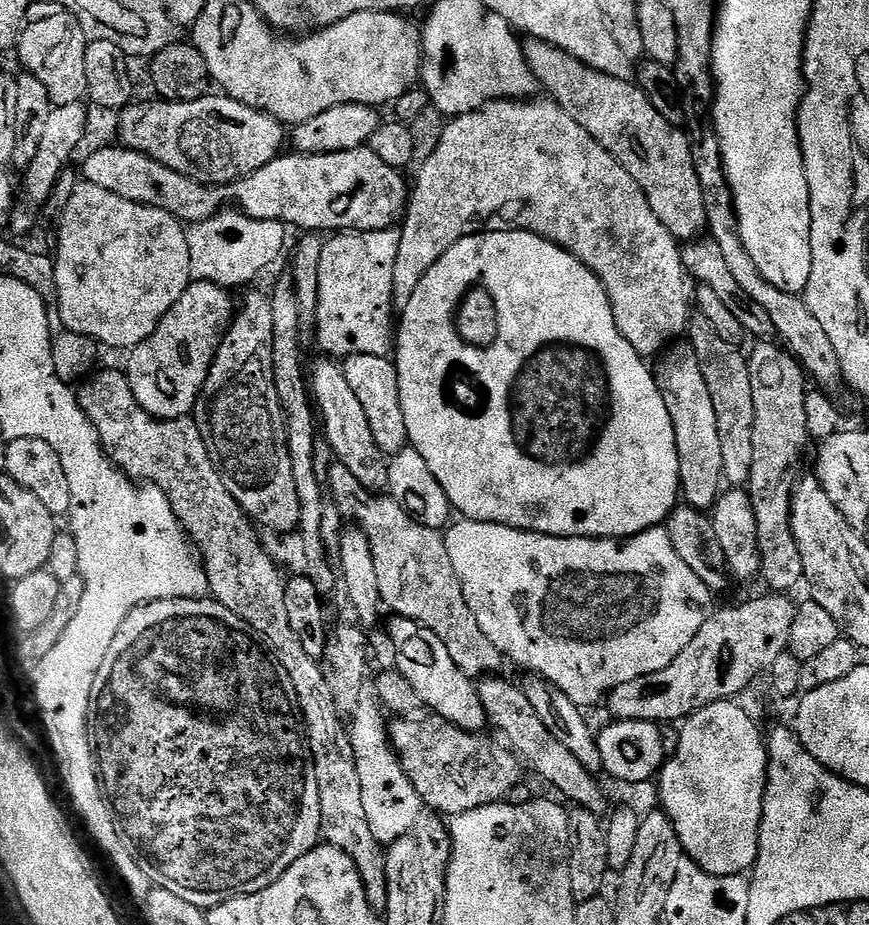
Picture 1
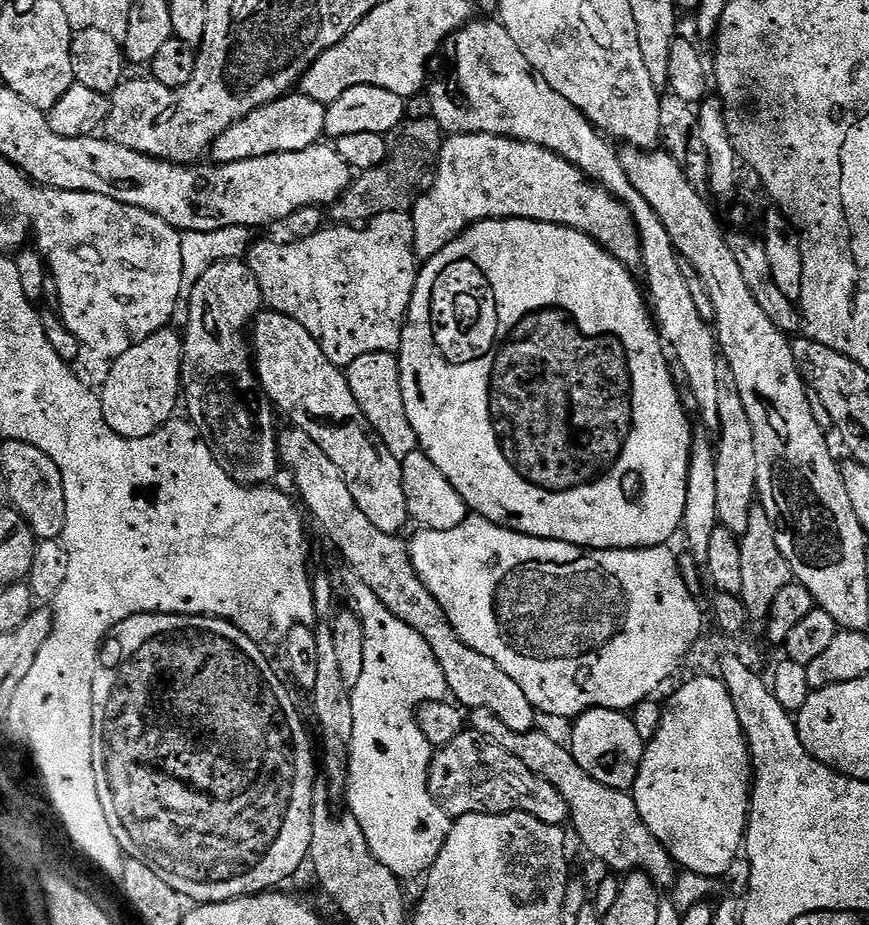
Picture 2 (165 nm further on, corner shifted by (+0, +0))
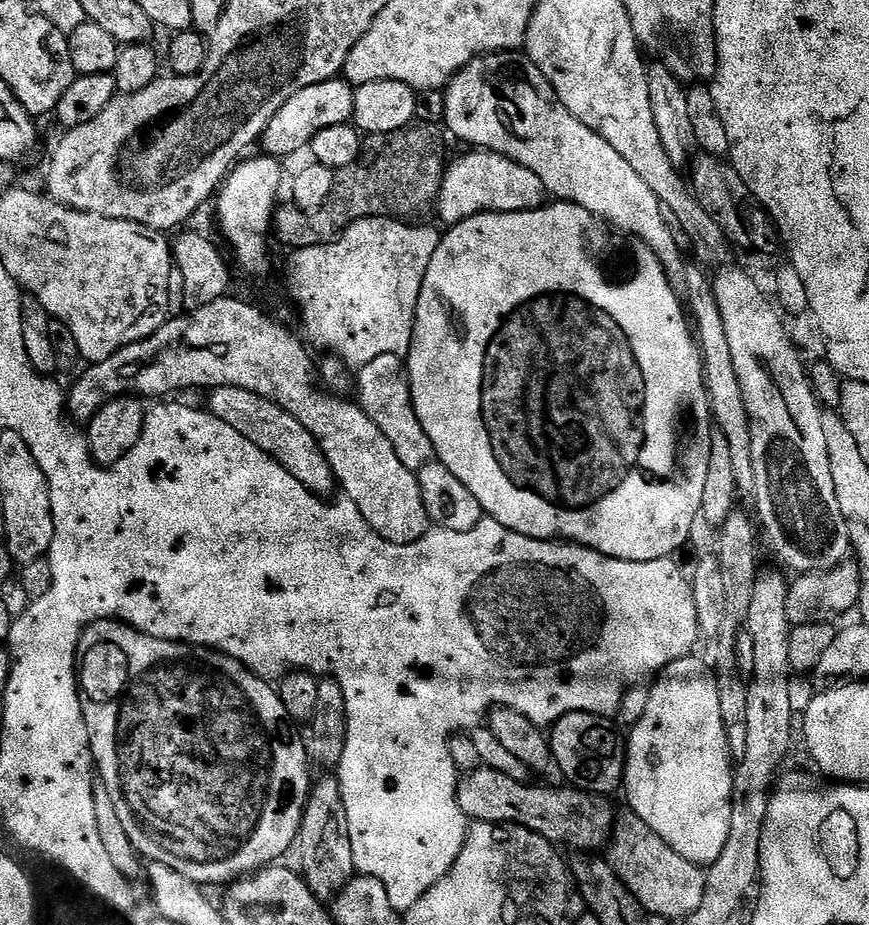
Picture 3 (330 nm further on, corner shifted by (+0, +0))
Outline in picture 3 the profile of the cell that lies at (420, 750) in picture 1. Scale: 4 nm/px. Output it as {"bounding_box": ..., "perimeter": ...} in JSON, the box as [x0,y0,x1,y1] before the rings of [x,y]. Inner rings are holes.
{"bounding_box":[456,766,614,854],"perimeter":[[[483,766],[467,773],[457,783],[456,801],[469,821],[481,824],[517,824],[557,846],[565,844],[568,848],[581,848],[581,853],[592,854],[595,848],[603,849],[609,843],[614,831],[614,811],[600,794],[581,792],[579,788],[535,788],[532,782],[515,780],[493,768]]]}

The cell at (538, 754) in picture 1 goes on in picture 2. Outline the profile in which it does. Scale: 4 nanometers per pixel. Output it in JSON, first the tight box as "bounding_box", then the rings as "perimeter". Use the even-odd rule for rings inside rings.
{"bounding_box":[470,708,678,890],"perimeter":[[[473,708],[470,712],[471,731],[482,734],[494,746],[502,746],[518,762],[522,762],[534,774],[538,774],[562,798],[566,798],[566,806],[570,817],[570,828],[576,831],[578,839],[584,843],[584,848],[600,864],[605,864],[608,870],[616,874],[630,872],[645,872],[661,890],[671,889],[678,875],[678,865],[672,855],[665,850],[658,838],[650,834],[646,822],[642,822],[642,814],[638,814],[636,799],[623,788],[611,788],[586,774],[582,766],[572,757],[571,747],[559,744],[552,736],[547,736],[541,730],[519,732],[510,730],[490,710]]]}

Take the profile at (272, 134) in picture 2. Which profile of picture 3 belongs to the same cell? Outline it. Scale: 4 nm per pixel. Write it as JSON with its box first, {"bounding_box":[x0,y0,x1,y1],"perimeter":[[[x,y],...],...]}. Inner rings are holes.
{"bounding_box":[262,78,356,158],"perimeter":[[[343,78],[327,80],[314,86],[306,86],[298,90],[285,102],[270,118],[270,122],[264,130],[262,137],[263,151],[269,156],[285,158],[292,156],[295,152],[300,152],[311,145],[314,134],[326,130],[330,126],[347,124],[353,119],[356,111],[356,94],[353,85]]]}

